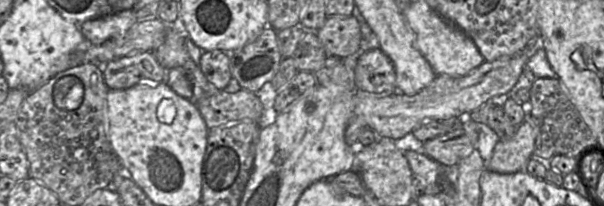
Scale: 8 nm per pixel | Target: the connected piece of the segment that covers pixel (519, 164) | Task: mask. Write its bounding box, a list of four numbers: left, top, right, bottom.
[486,119,536,174]

